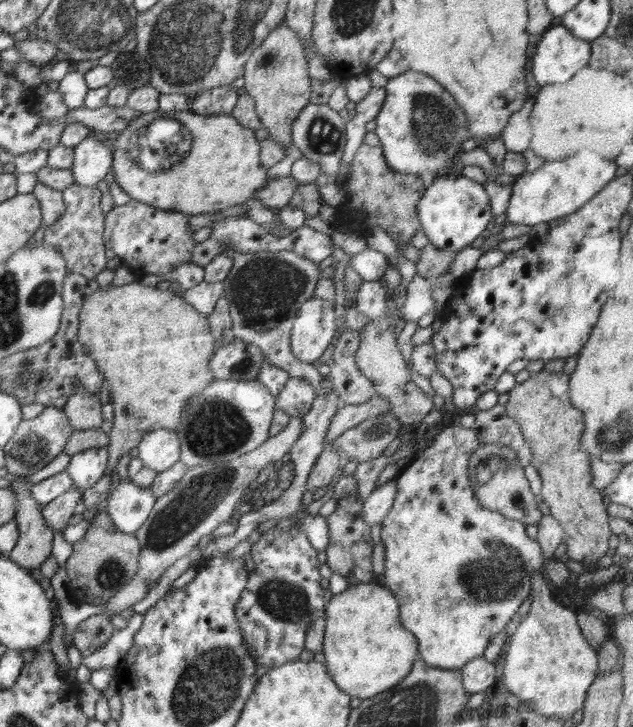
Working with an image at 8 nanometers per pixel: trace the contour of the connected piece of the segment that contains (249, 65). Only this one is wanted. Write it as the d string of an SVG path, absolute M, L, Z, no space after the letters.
M280 24L258 45L244 65L245 80L241 91L255 100L255 111L261 126L269 130L269 138L279 142L287 151L292 146L292 121L299 110L310 100L311 78L307 67L305 50L298 35L286 24Z

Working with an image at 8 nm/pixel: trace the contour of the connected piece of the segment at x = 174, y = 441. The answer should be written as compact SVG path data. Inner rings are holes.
M162 428L146 434L136 450L144 466L159 473L179 461L180 439L174 430Z

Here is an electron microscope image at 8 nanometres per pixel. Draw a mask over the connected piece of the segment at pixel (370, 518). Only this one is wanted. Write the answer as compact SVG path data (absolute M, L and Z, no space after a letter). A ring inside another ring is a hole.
M394 478L382 486L377 486L368 499L363 500L362 516L370 528L374 524L382 524L393 505L396 494L396 478Z

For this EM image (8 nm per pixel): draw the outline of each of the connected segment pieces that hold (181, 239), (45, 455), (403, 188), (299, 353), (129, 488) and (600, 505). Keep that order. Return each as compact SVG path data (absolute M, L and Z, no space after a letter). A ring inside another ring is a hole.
M130 199L130 202L122 206L114 205L114 208L105 213L105 223L103 228L103 241L108 250L113 250L116 256L122 260L136 276L136 279L142 278L146 274L164 275L183 263L190 263L191 258L196 251L202 247L199 243L192 240L192 233L187 226L190 215L183 212L172 210L155 209L149 204Z
M47 406L43 411L31 420L22 421L16 436L4 445L5 466L10 474L28 477L42 470L53 458L64 452L68 438L73 437L75 429L66 420L62 408Z
M362 143L362 146L358 148L358 151L356 151L356 155L354 155L354 158L352 159L351 167L352 167L352 172L350 172L350 178L347 178L346 181L343 183L344 188L347 191L347 196L346 196L347 199L346 202L341 204L340 207L338 207L338 212L336 212L336 220L332 222L333 226L335 227L335 222L339 221L339 211L340 209L342 209L342 214L344 214L344 224L346 224L346 226L350 226L350 233L357 234L358 232L362 232L362 236L367 236L375 228L381 228L384 232L387 232L392 239L395 240L397 247L398 244L400 246L402 246L403 244L408 245L409 242L411 241L411 238L413 237L413 234L419 228L421 228L421 224L417 215L417 204L420 198L422 198L422 195L424 194L426 188L424 187L424 182L422 181L422 179L420 179L420 176L414 173L399 173L396 172L395 170L392 170L387 165L387 160L382 155L382 148L380 148L380 145L370 146Z
M312 297L302 304L294 319L290 335L292 355L306 364L318 361L335 332L334 300Z
M120 481L107 502L106 511L119 531L135 534L146 522L156 500L150 489L138 487L132 481Z
M545 371L530 376L508 392L505 412L518 422L532 451L531 464L543 480L543 501L549 506L550 515L563 528L563 542L567 548L565 558L582 562L585 572L594 572L597 561L611 553L608 539L613 533L608 525L609 514L602 493L592 484L592 458L581 449L585 416L569 399L569 378L570 375L564 372Z

